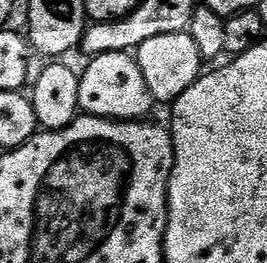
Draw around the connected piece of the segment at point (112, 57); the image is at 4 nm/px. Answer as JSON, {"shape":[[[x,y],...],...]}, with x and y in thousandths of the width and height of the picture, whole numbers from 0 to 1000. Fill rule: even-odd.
{"shape":[[[416,198],[348,213],[326,232],[315,274],[296,278],[292,388],[300,426],[375,441],[386,456],[539,456],[569,426],[577,384],[547,297],[517,251],[506,209],[472,198]]]}

